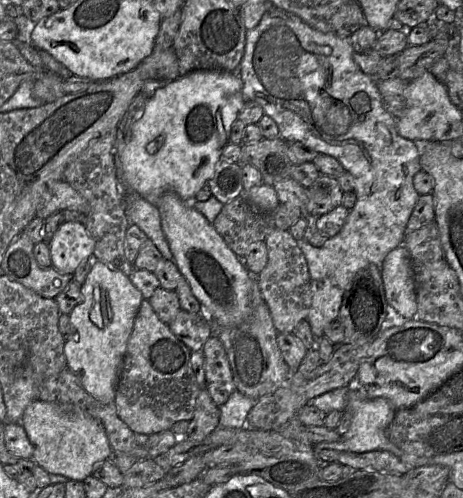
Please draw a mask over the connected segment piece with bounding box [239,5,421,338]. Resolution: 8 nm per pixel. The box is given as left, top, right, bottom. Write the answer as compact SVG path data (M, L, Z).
M270 5L263 14L258 25L253 29L246 31L245 39L244 54L239 64L239 77L243 82L242 93L244 99L246 101L257 102L262 107L264 114L275 121L279 130L279 136L287 143L300 142L317 153L334 157L341 163L344 169L355 178L355 188L353 191L356 193L357 200L354 207L350 210L340 232L334 237L327 239L322 247L312 246L305 238L297 240L298 246L303 252L308 265L312 290L312 302L306 320L310 324L313 336L315 338L320 338L323 336L324 328L338 317L344 292L349 289L361 275L365 274L365 271L367 271L370 266L374 265L381 271L386 255L398 246L404 245L406 225L419 198L419 194L413 186L413 178L416 173L421 171L419 162L421 146L412 140L402 137L398 133L396 118L385 109L378 89L378 83L369 75L365 74L353 59L355 49L354 37L340 37L333 33L320 32L311 28L298 16L274 5Z

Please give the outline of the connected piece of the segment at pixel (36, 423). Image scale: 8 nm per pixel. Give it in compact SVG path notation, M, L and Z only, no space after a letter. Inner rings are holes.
M36 400L27 406L20 424L34 447L33 461L49 474L62 475L68 480L83 481L112 452L102 424L73 406Z

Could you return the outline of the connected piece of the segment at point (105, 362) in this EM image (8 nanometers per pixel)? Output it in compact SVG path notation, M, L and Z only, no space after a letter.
M96 260L81 286L80 299L70 313L69 335L64 342L67 367L77 376L83 388L102 403L114 404L127 343L143 299L141 292L132 284L129 276Z

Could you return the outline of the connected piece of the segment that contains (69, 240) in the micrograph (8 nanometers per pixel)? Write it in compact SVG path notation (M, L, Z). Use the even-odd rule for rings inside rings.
M67 222L59 227L48 243L52 266L62 273L73 275L94 252L94 241L85 225Z

